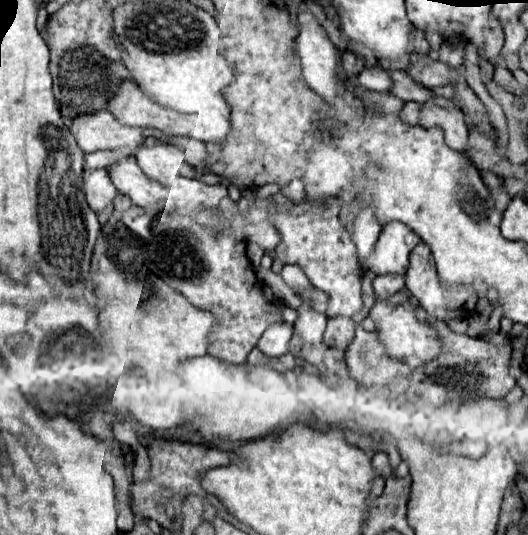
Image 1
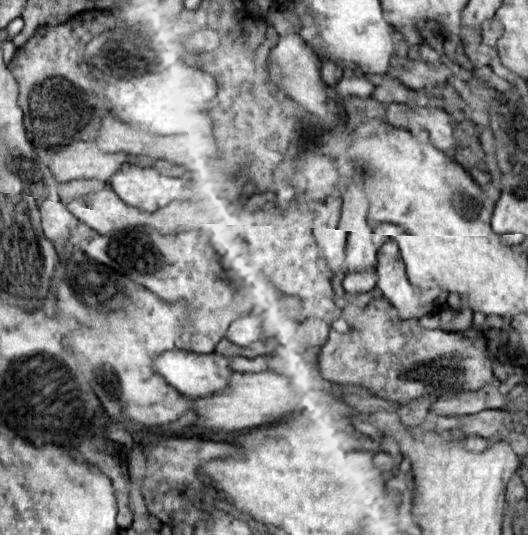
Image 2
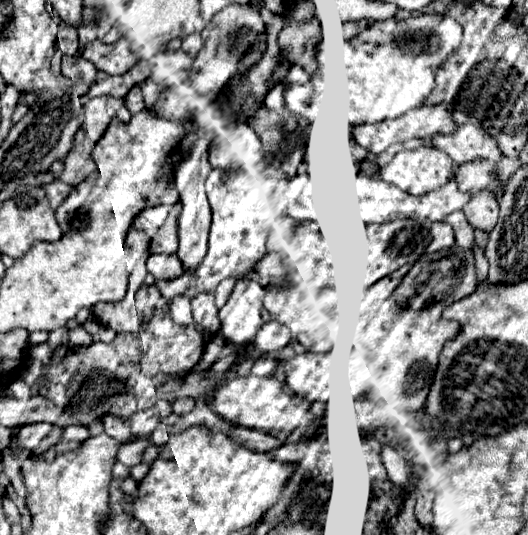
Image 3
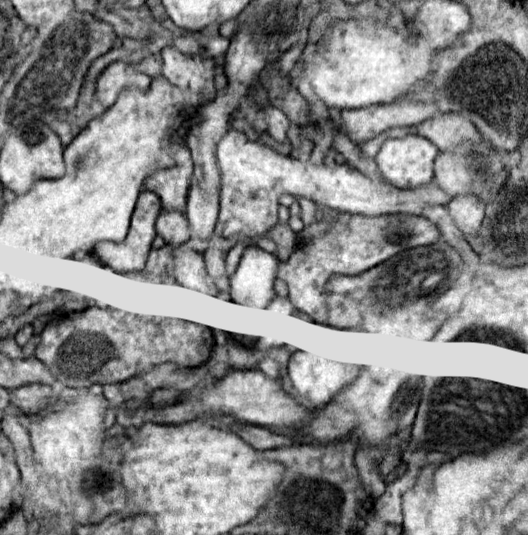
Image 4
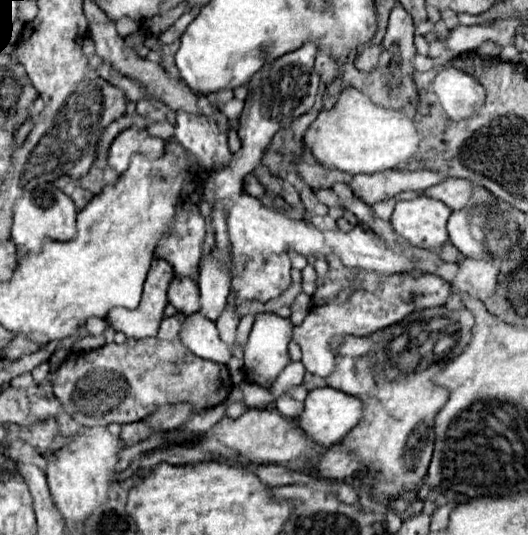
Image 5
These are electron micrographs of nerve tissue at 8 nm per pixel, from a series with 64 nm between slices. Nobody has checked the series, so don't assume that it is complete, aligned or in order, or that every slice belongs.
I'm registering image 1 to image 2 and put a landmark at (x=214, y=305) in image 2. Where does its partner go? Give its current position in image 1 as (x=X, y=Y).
(x=248, y=313)

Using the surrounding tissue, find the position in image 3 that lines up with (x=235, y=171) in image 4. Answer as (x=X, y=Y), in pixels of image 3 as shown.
(x=222, y=206)

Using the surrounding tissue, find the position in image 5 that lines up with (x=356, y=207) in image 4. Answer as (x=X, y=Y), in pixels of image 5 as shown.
(x=370, y=265)

